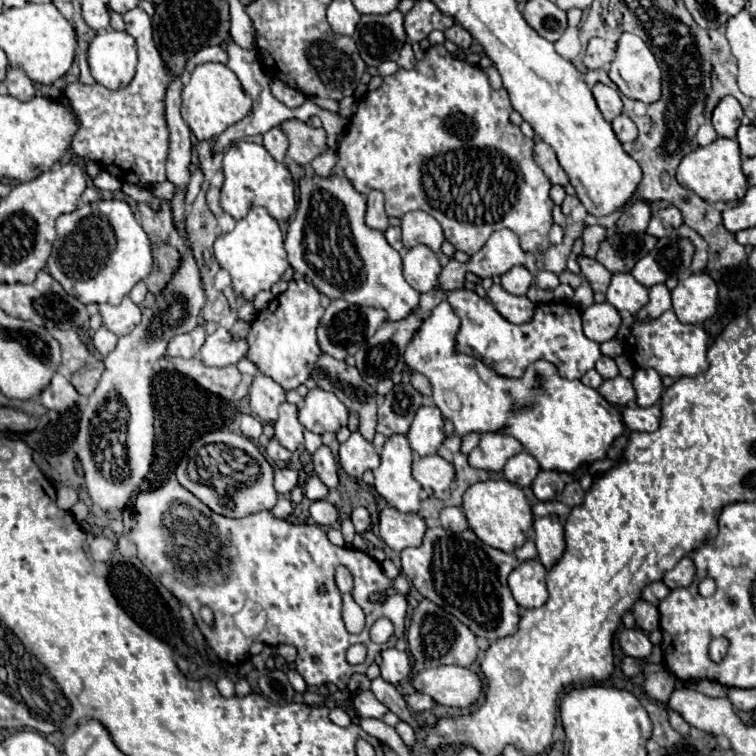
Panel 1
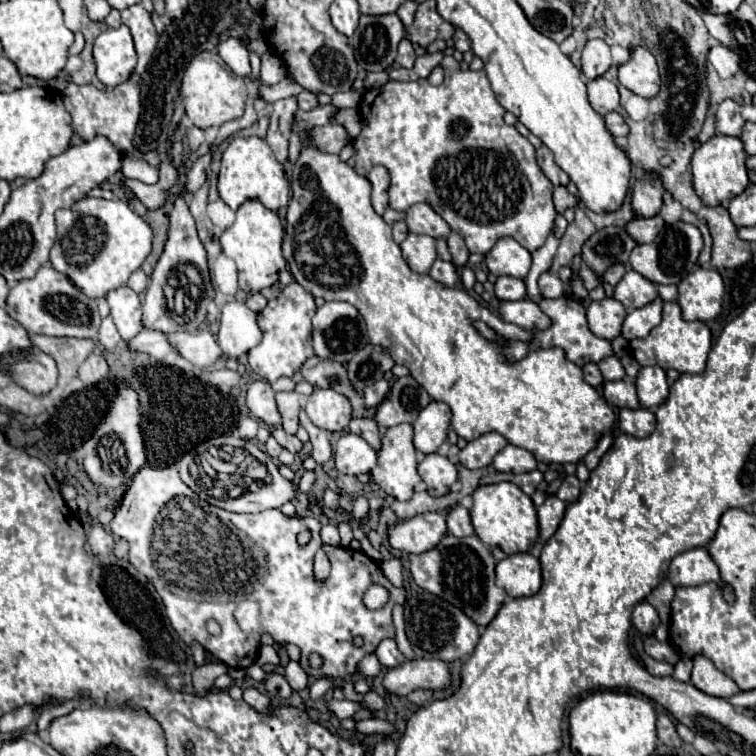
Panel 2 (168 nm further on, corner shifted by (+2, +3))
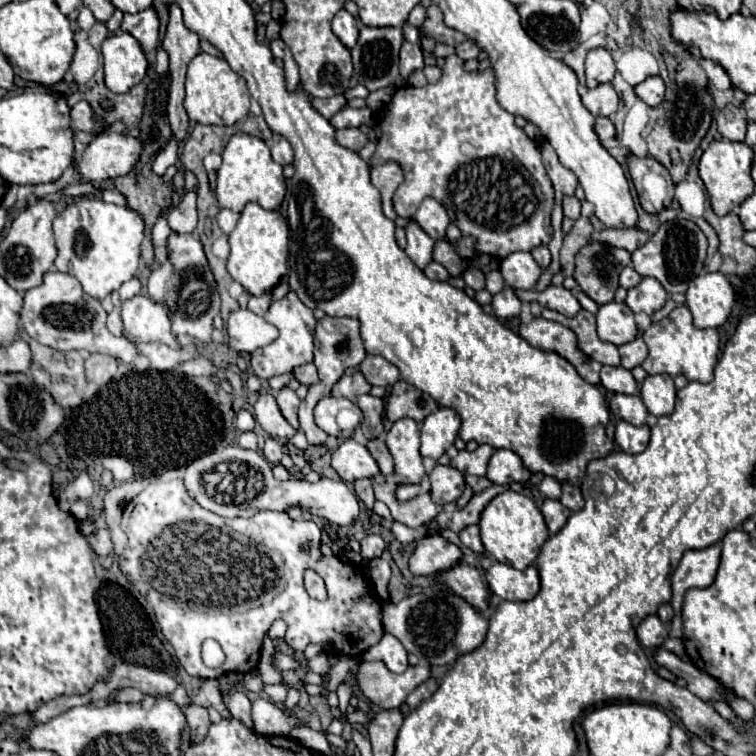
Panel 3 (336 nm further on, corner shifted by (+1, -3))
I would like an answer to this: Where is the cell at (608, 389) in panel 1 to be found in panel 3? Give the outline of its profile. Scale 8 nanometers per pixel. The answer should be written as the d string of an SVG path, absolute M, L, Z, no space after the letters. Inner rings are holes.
M613 394L611 400L609 400L609 410L615 416L631 422L633 426L645 424L645 418L647 418L647 408L645 408L645 404L641 402L641 398L637 394L633 394L633 396Z

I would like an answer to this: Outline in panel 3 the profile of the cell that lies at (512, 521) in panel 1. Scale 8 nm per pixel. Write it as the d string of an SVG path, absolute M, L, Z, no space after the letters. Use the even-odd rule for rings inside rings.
M513 490L497 494L485 506L479 520L479 528L481 528L481 540L485 550L491 556L495 556L499 562L511 564L517 570L531 566L537 560L543 542L549 538L549 530L545 526L543 514L535 506L535 502L529 496L517 494Z

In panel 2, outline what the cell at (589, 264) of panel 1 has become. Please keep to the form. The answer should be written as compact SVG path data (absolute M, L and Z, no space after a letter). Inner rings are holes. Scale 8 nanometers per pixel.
M614 264L612 268L608 268L608 270L606 270L606 274L604 274L604 282L608 282L608 284L616 286L616 284L622 280L624 272L626 272L626 268L624 268L622 264Z

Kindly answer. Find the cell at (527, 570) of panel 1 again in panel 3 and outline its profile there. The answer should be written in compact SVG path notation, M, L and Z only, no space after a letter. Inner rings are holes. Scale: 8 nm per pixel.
M493 562L485 572L485 580L493 594L511 602L531 600L539 592L539 572L535 566L517 570L509 564Z

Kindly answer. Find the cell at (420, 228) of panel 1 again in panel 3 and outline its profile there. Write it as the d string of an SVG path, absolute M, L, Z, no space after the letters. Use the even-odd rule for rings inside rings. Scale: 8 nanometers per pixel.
M425 198L417 210L417 214L413 216L413 220L433 238L433 240L441 240L445 238L445 230L449 226L449 216L445 212L445 208L433 200L433 198Z

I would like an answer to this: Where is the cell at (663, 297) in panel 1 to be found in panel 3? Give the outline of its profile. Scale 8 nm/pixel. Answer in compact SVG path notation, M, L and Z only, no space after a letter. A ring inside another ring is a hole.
M643 330L637 332L635 340L621 344L619 352L621 352L621 366L623 368L631 370L631 368L639 366L647 358L647 344L643 342Z

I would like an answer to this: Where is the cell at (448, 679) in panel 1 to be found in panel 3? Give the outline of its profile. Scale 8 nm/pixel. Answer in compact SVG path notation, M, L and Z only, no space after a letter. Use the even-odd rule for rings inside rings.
M361 662L357 674L361 692L383 710L399 708L405 702L407 694L429 678L431 678L429 664L409 666L403 674L395 674L387 670L383 662Z

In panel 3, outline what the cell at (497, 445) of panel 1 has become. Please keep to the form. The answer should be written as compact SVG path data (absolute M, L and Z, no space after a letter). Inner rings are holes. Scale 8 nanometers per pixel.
M481 444L477 450L469 452L469 450L461 450L453 460L451 460L451 466L457 468L459 472L463 474L471 474L471 476L485 476L487 472L487 464L489 464L489 458L495 450L487 444Z

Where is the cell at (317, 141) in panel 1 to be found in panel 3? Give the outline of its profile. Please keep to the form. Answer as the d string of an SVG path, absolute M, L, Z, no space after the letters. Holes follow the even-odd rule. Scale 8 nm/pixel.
M345 128L335 132L335 142L343 148L359 152L367 142L367 132L363 128Z

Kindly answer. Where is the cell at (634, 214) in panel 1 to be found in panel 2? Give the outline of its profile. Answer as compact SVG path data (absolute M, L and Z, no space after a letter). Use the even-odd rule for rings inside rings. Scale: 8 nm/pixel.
M646 172L632 190L632 208L636 216L656 216L662 208L662 196L664 196L664 188L662 184L654 182L654 176L650 172Z

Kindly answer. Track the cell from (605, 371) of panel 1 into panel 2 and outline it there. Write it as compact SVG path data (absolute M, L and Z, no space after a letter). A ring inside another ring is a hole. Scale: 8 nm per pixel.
M608 356L606 360L600 360L598 368L600 368L604 380L622 380L626 376L624 366L620 364L620 360L616 356Z

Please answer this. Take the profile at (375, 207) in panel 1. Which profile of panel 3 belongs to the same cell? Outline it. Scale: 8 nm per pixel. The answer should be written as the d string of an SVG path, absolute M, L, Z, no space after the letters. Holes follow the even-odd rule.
M387 162L381 166L371 168L371 182L373 186L381 192L381 202L383 202L383 214L391 220L397 218L395 210L393 210L393 194L399 188L399 184L403 182L403 172L399 168L397 162Z

